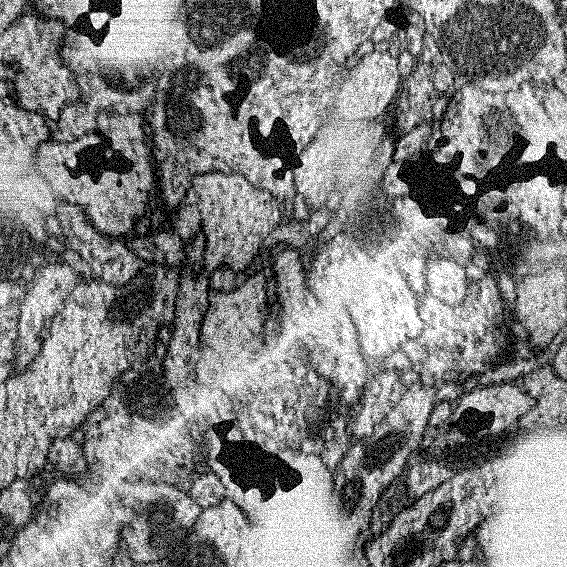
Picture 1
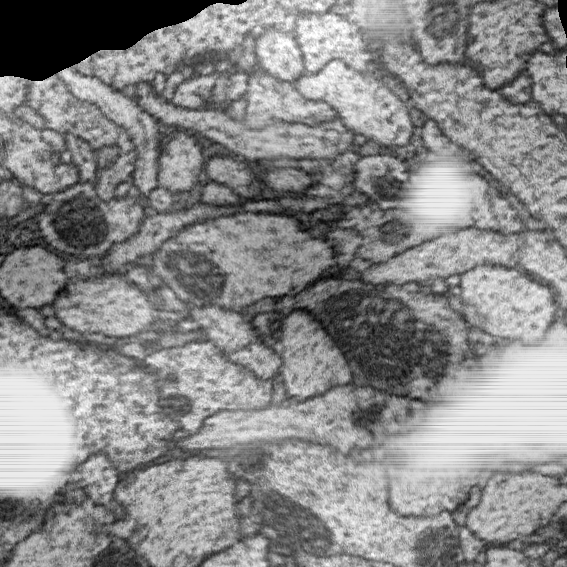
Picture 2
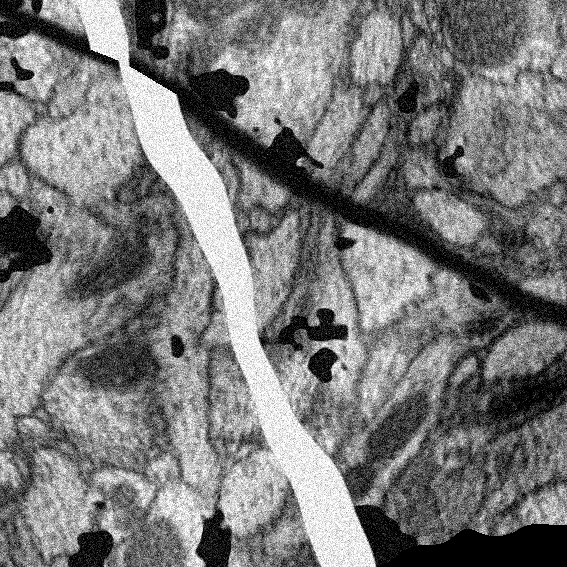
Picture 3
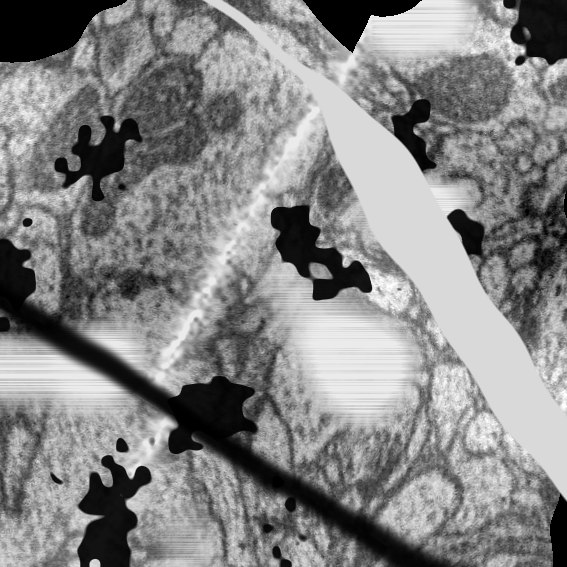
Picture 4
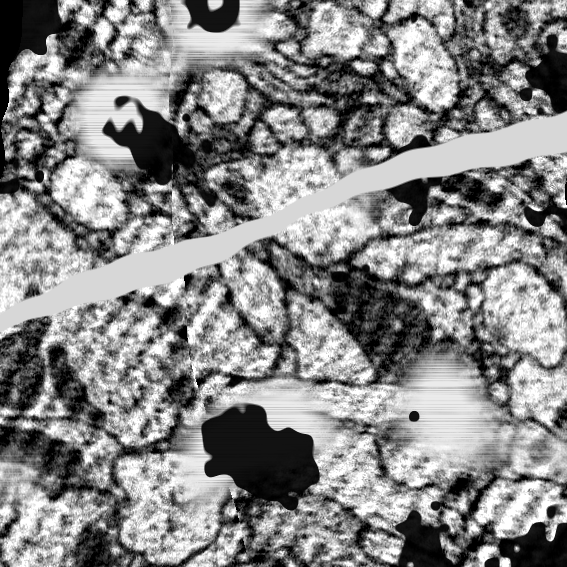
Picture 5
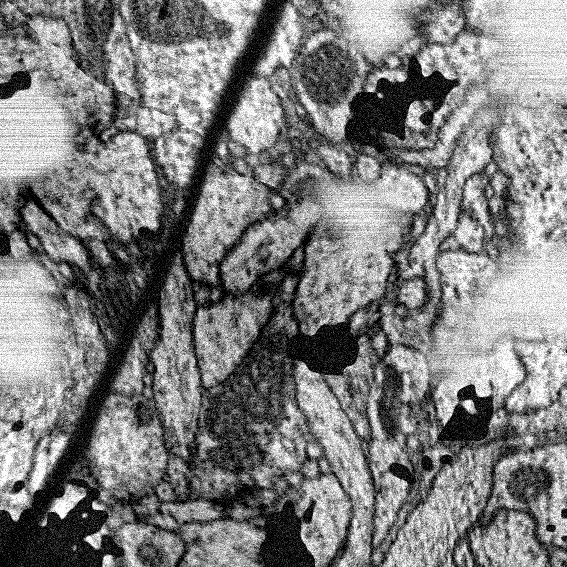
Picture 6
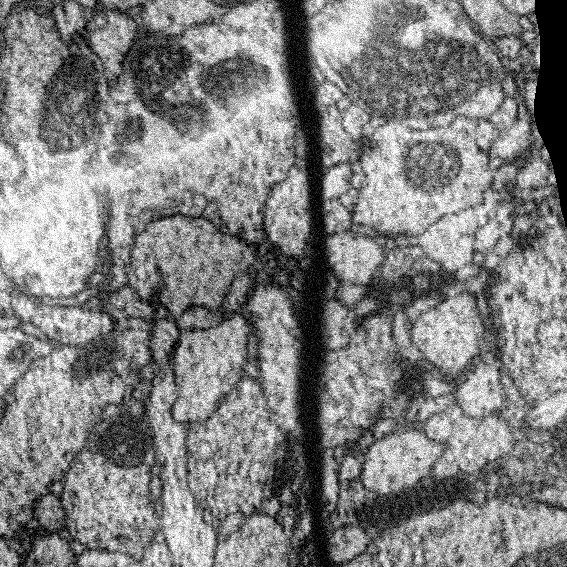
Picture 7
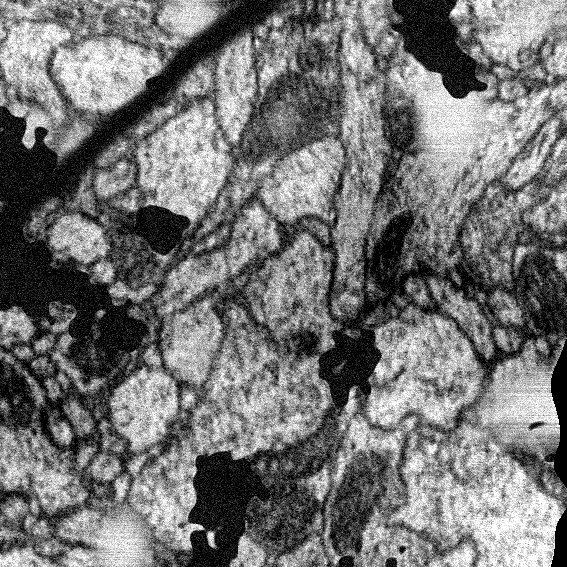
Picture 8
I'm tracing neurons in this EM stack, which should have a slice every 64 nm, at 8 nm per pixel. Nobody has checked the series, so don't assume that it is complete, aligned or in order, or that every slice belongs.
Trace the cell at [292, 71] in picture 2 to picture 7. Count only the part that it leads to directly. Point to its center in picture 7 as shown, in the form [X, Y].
[481, 395]

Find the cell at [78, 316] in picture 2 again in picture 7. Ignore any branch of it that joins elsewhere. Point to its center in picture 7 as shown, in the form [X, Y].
[288, 215]

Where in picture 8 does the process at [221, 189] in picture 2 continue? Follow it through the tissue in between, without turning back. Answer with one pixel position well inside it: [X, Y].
[129, 202]

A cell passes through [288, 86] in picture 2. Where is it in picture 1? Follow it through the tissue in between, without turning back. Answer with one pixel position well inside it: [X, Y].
[542, 303]

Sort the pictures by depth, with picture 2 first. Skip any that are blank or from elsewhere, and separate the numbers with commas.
2, 6, 5, 8, 4, 3, 1, 7

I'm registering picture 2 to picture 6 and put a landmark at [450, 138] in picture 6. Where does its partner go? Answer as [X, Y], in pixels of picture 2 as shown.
[130, 115]

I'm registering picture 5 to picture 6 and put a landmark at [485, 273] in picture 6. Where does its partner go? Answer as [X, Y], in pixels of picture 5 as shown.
[338, 13]

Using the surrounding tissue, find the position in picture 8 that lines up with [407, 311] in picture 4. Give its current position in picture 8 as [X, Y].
[61, 214]

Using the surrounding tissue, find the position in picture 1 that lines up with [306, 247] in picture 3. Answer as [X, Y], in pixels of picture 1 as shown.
[276, 301]

